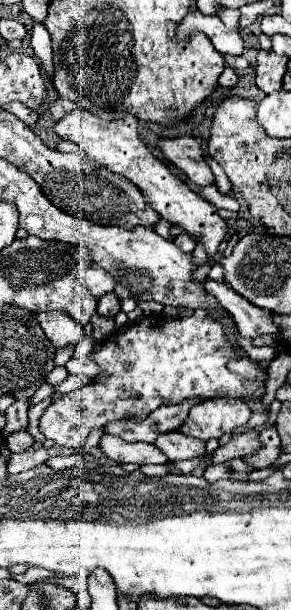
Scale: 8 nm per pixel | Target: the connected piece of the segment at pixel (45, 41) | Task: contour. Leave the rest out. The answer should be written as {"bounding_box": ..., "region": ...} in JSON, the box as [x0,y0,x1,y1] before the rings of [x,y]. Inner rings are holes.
{"bounding_box":[32,21,52,77],"region":[[[34,21],[34,31],[32,31],[32,49],[36,53],[36,57],[40,59],[44,71],[48,77],[52,77],[52,41],[48,31],[44,29],[42,23]]]}

